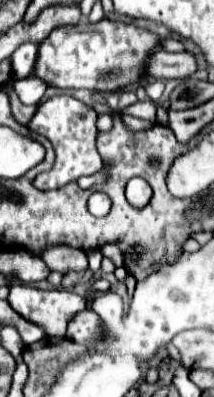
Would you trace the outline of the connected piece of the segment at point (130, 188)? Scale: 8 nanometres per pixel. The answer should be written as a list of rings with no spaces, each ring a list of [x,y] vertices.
[[[132,177],[128,181],[128,185],[126,185],[126,199],[128,199],[130,205],[144,207],[144,205],[148,205],[150,197],[152,197],[152,189],[142,177]]]

